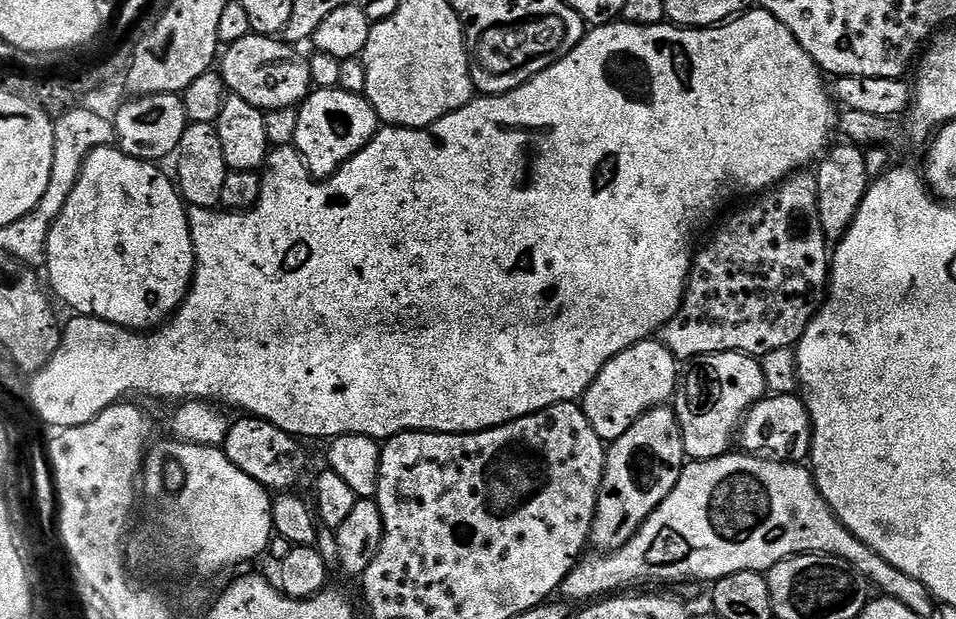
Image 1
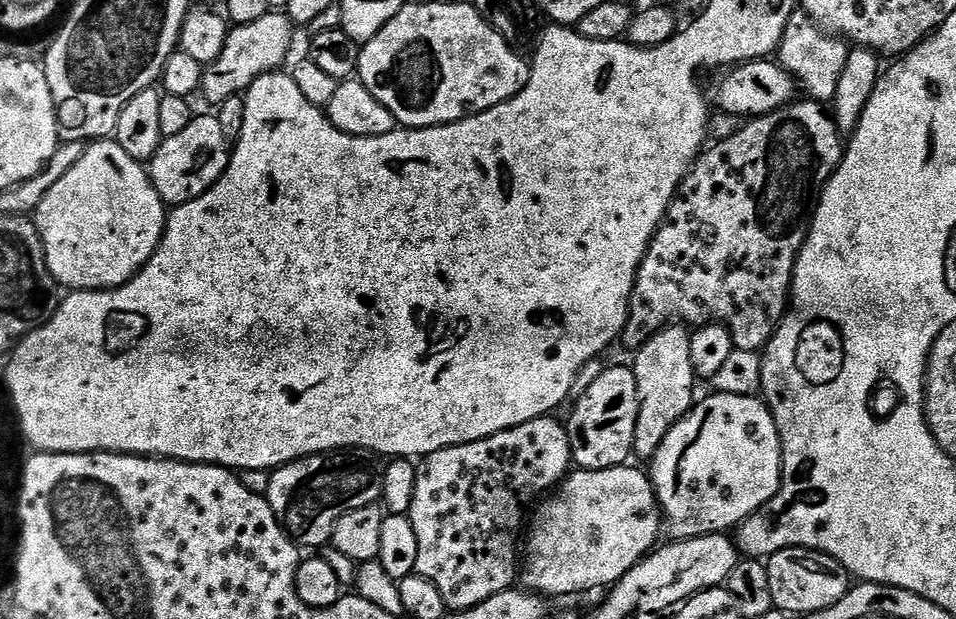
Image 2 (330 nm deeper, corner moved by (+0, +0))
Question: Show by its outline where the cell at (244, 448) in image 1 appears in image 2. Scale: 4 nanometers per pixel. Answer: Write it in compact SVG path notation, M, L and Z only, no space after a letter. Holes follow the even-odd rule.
M341 450L338 452L330 452L321 454L319 456L306 456L303 460L295 460L289 464L284 464L282 467L275 469L268 478L268 490L266 499L268 505L274 510L274 514L280 519L280 524L284 527L284 531L296 541L301 549L307 550L320 550L331 541L332 531L338 522L338 518L342 518L342 514L346 514L350 510L362 510L362 506L370 506L377 503L384 494L384 479L386 478L386 460L385 457L374 453L366 452L363 450Z

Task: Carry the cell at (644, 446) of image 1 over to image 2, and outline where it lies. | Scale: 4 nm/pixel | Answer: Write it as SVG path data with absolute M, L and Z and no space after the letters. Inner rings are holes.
M679 322L661 328L643 347L635 349L636 361L630 364L634 378L638 382L638 426L634 428L633 453L638 457L650 458L662 446L666 434L674 430L680 419L688 415L694 407L696 367L690 358L689 329Z

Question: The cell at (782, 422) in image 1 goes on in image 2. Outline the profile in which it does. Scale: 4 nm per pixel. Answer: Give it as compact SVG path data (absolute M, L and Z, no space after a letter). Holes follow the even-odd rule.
M717 391L711 395L704 401L701 399L688 415L677 422L674 430L666 434L662 446L658 446L656 453L650 457L652 488L660 502L667 531L668 528L672 531L672 540L727 533L743 524L763 504L770 502L770 498L774 498L780 489L784 452L780 449L776 420L767 404L755 396Z

